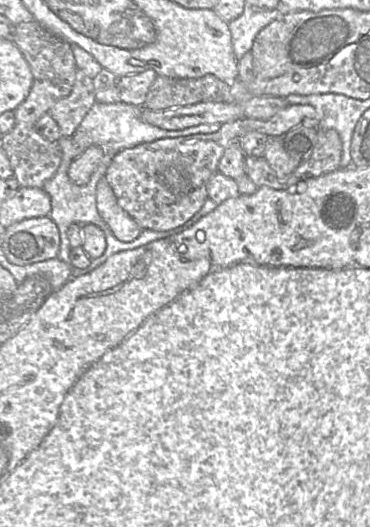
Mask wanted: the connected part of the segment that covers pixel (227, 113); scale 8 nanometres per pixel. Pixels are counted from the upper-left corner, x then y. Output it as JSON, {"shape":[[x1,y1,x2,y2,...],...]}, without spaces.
{"shape":[[207,101,164,111,144,110,142,119,164,130,183,130,200,124,223,124,244,118,240,105]]}

